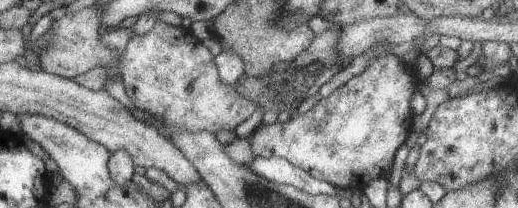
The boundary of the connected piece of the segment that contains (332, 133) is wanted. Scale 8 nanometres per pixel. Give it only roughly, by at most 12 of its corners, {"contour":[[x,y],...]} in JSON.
{"contour":[[377,42],[360,75],[245,139],[337,189],[389,179],[422,83]]}

